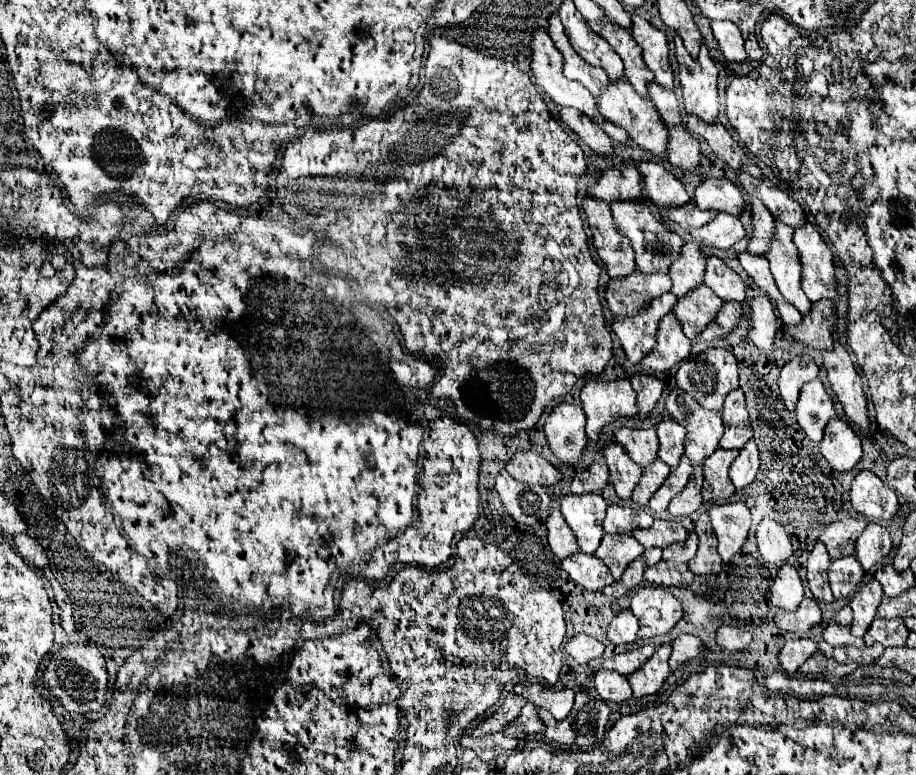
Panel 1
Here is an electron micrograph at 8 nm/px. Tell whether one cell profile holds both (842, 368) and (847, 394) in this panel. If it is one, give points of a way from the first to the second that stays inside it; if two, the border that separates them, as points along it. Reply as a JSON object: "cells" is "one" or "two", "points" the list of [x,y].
{"cells":"one","points":[[845,381]]}

